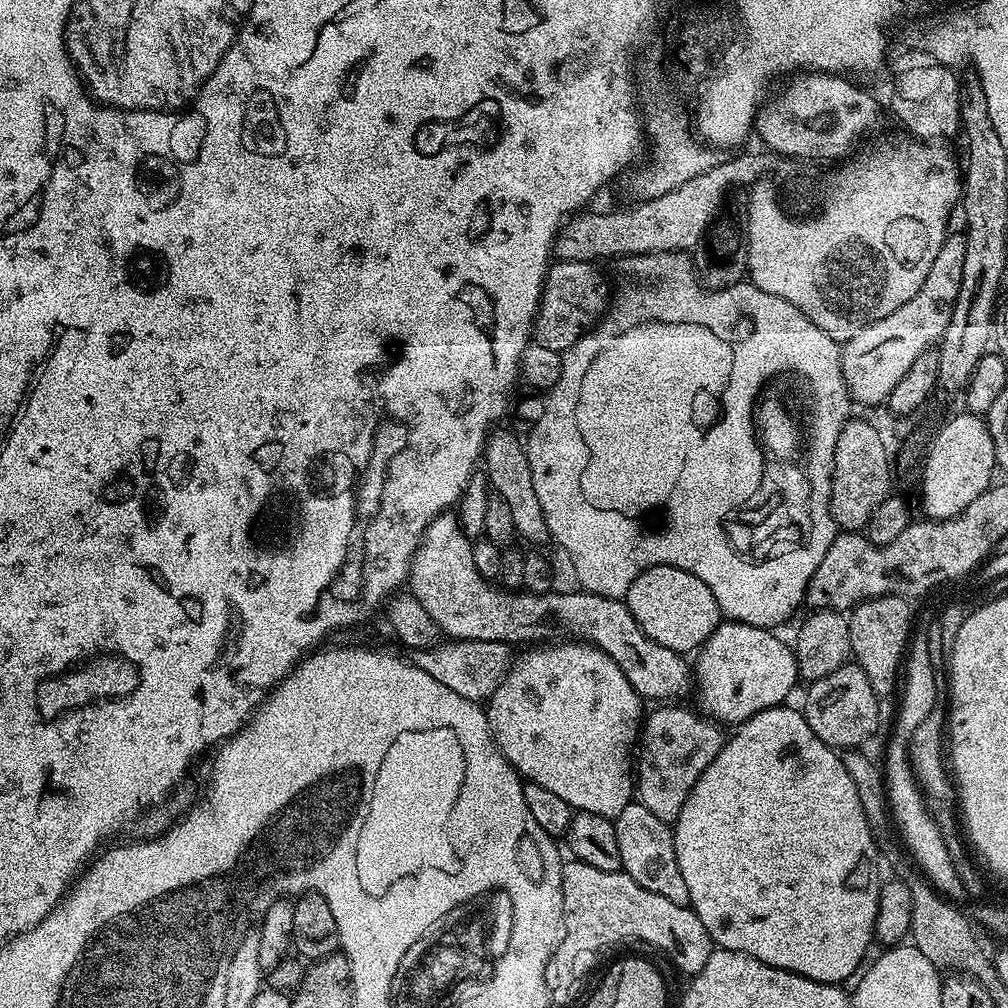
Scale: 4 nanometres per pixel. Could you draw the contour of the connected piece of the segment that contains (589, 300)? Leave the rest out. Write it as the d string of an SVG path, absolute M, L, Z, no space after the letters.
M556 260L549 263L540 295L540 311L532 325L534 343L563 354L604 315L610 304L610 292L608 296L608 284L596 268L599 267L592 262Z

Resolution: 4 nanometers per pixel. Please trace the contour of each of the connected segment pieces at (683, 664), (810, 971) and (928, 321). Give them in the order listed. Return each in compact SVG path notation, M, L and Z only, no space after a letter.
M449 510L442 512L440 515L433 518L426 526L426 530L422 534L420 544L416 547L416 553L412 555L412 571L408 573L407 583L410 585L411 595L415 596L418 603L420 603L425 609L426 614L430 614L430 618L434 618L436 625L440 627L441 633L445 637L452 640L497 640L503 644L509 646L517 646L516 644L527 645L529 642L544 642L549 638L575 638L580 642L587 642L593 644L596 648L600 648L607 656L614 658L614 662L618 662L618 666L622 670L622 674L626 674L626 682L630 682L630 686L634 686L634 690L645 701L656 700L652 702L672 702L675 696L680 696L687 690L688 686L693 683L694 672L681 653L670 650L666 646L662 646L658 642L653 640L640 629L638 622L634 618L634 614L630 614L627 603L624 600L615 600L614 598L606 598L605 596L596 596L593 592L586 592L583 590L575 590L576 592L559 592L559 590L553 590L545 592L543 594L539 592L530 592L527 590L509 590L503 586L497 586L496 589L492 589L493 585L478 572L476 566L474 566L474 559L471 553L473 541L470 537L464 533L464 527L460 524L460 517L455 511Z
M777 706L755 712L749 720L733 731L736 732L733 736L731 733L725 739L720 753L694 782L674 822L674 854L678 858L678 870L682 870L686 890L690 890L690 907L698 914L702 926L706 926L715 947L738 950L742 954L750 954L750 958L758 958L758 962L766 962L766 966L781 968L810 978L814 982L840 986L865 963L864 955L867 954L868 947L874 944L880 893L878 879L876 880L878 853L874 838L870 834L870 826L866 826L862 802L858 802L858 790L854 790L854 782L850 779L850 774L846 774L841 753L822 742L818 734L810 730L810 722L806 722L799 707L788 707Z
M955 234L945 236L934 262L930 262L926 280L922 286L918 286L914 298L910 298L910 302L902 302L894 314L886 314L886 318L870 322L850 339L843 341L840 350L842 378L853 405L883 405L894 386L905 377L910 366L914 366L919 355L931 352L939 345L958 298L963 257L961 237Z

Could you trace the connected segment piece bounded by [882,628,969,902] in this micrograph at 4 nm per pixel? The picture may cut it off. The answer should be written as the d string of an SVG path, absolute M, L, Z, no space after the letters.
M914 628L910 637L910 647L906 652L906 663L902 668L902 691L900 709L896 712L896 725L892 728L892 737L888 740L888 749L882 759L884 789L888 795L888 811L892 813L892 822L911 861L920 869L922 875L932 884L932 888L945 900L960 902L969 895L968 888L960 881L960 875L954 870L954 860L950 850L946 850L942 834L936 825L936 819L928 813L928 802L924 792L914 778L910 766L910 742L922 726L933 715L936 708L936 664L928 653L928 640L924 640L924 628Z

